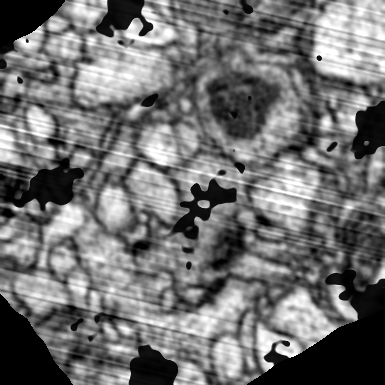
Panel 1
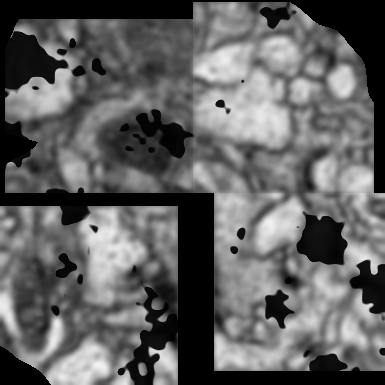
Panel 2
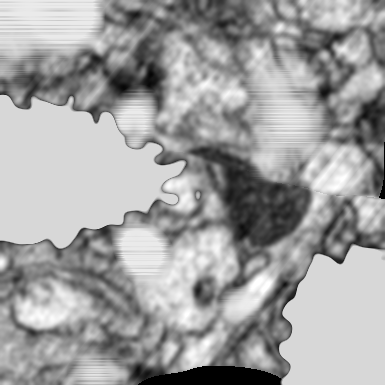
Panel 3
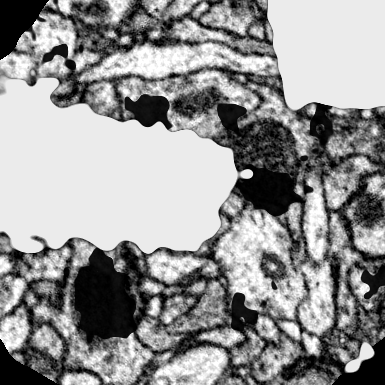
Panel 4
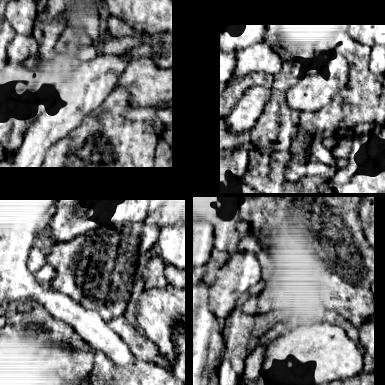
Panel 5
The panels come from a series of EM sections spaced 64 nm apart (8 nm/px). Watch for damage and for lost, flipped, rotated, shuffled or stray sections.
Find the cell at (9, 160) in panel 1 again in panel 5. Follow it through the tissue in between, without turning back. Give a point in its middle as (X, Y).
(312, 354)

